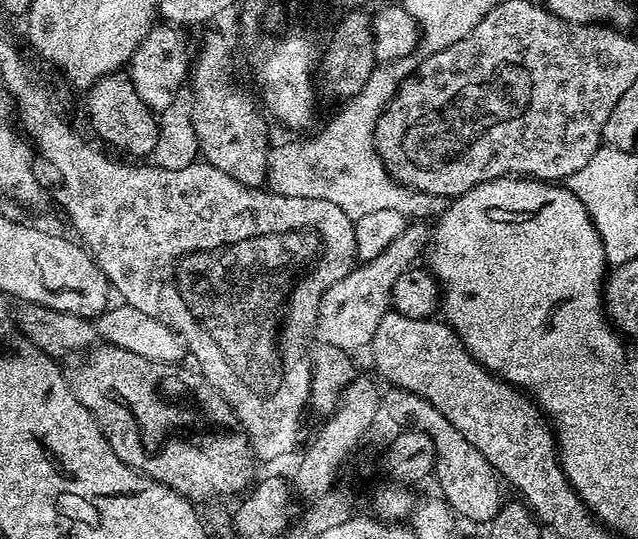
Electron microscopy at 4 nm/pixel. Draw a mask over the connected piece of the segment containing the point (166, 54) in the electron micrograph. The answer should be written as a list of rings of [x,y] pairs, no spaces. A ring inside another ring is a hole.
[[[154,25],[143,37],[139,49],[129,58],[127,74],[133,83],[133,91],[143,97],[154,113],[160,113],[175,101],[175,93],[186,86],[195,58],[194,48],[189,48],[186,32],[176,25]]]

